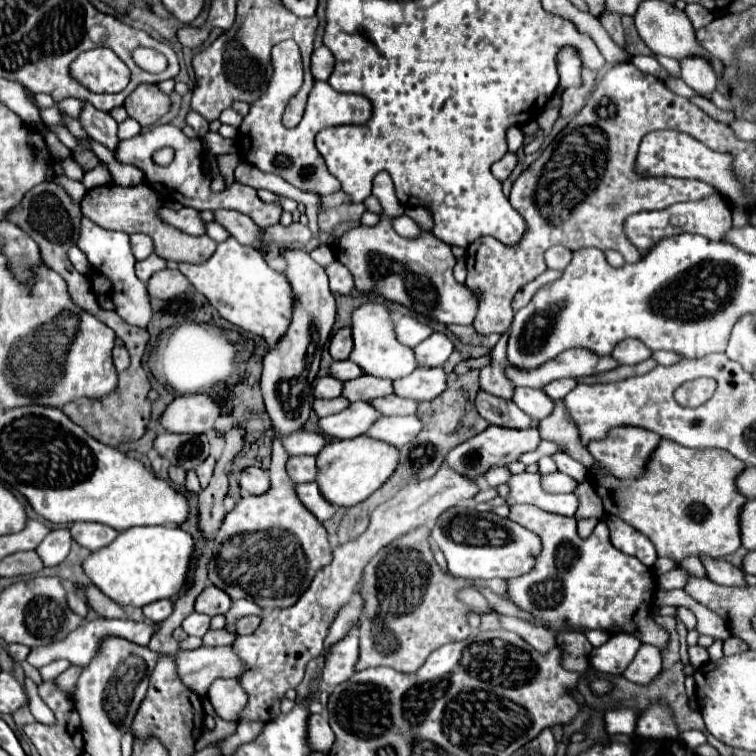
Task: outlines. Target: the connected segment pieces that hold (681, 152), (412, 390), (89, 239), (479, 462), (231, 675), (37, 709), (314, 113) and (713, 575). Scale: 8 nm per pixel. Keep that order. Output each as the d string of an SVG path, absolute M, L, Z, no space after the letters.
M665 129L665 131L651 131L645 135L645 139L641 141L641 149L639 149L639 157L637 157L637 169L639 173L647 173L647 175L675 175L675 177L693 177L693 179L701 179L705 183L715 185L721 193L725 193L727 197L739 201L739 197L743 197L739 191L741 187L737 185L737 181L733 179L731 171L731 157L725 153L717 153L709 151L703 143L699 143L697 139L689 137L687 133L679 133L673 129Z
M419 367L409 377L397 379L397 395L413 397L415 401L431 401L447 389L447 375L443 367Z
M83 219L81 225L81 237L77 241L77 247L87 253L87 259L91 263L91 267L99 273L105 273L111 283L111 299L117 305L117 315L127 321L129 325L137 325L137 327L147 327L151 321L151 303L149 303L149 293L147 293L147 285L143 281L137 279L135 275L135 257L131 251L131 241L129 235L123 231L107 231L95 223L89 223L87 219Z
M533 425L533 429L523 429L523 431L515 431L515 429L501 429L501 427L487 427L483 433L479 433L477 437L471 437L469 441L461 443L459 447L455 447L447 457L445 463L461 473L463 477L475 479L485 475L491 467L507 467L509 463L515 463L523 453L533 451L537 447L539 441L539 429L537 425Z
M199 647L177 655L181 681L199 695L205 695L215 679L239 679L245 669L231 647Z
M25 677L25 689L29 695L29 708L37 722L50 725L55 722L53 712L47 707L37 693L36 684Z
M283 41L273 47L273 65L275 73L265 87L265 95L251 104L249 115L243 119L239 127L239 143L241 155L251 165L259 167L261 171L281 175L287 183L299 187L301 191L321 196L335 193L341 189L339 181L329 173L321 153L315 147L315 135L333 125L349 123L365 123L371 117L371 103L363 95L355 93L339 93L327 81L317 81L309 93L305 115L297 129L287 129L281 123L281 115L291 97L301 89L301 53L295 41Z
M701 555L699 557L705 571L707 571L707 577L713 581L713 583L719 583L719 585L745 585L745 579L743 579L743 571L723 559L713 559L713 557L707 557L707 555Z

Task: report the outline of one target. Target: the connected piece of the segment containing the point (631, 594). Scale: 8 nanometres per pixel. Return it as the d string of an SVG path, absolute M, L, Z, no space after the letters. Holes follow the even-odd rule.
M511 505L511 515L509 519L517 521L519 525L531 529L543 539L543 551L541 557L537 559L537 565L533 567L531 573L521 575L517 579L509 579L509 595L515 605L521 609L529 611L533 609L533 615L549 625L551 631L562 631L561 627L580 628L587 632L590 630L601 629L607 633L615 631L625 631L633 633L639 641L655 645L655 647L665 647L669 635L661 631L653 617L651 617L651 605L653 605L653 593L655 593L655 581L653 573L649 567L645 567L637 557L625 555L623 551L615 549L611 539L609 539L609 529L603 521L599 521L593 529L593 533L587 539L581 539L577 533L577 519L575 517L563 517L557 513L543 511L535 505ZM643 609L643 621L635 623L633 617Z

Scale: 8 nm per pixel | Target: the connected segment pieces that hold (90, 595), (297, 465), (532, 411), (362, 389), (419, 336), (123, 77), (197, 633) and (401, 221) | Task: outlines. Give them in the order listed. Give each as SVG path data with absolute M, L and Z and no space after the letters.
M87 585L83 587L83 595L87 599L87 605L101 617L107 617L107 619L123 619L125 617L125 611L119 603L111 601L105 593L101 593L101 589L97 589L95 585Z
M301 455L289 459L289 477L293 477L295 483L309 483L315 481L315 457Z
M517 387L513 401L535 421L545 419L547 415L553 413L555 401L549 399L541 389L531 389L531 387Z
M365 375L353 381L347 381L343 397L347 397L349 401L373 401L377 397L385 397L391 393L393 393L393 381Z
M409 315L395 321L395 329L397 329L397 339L409 347L419 345L421 341L425 341L433 333L433 329L427 323L421 323L419 319L409 317Z
M91 49L81 53L71 69L87 89L95 93L119 93L127 87L131 71L111 49Z
M191 613L185 621L183 621L183 629L187 635L193 635L193 637L203 637L207 631L209 631L209 623L211 619L207 615L201 615L201 613Z
M407 215L395 217L395 221L391 221L391 225L393 225L393 229L395 229L399 235L403 235L403 237L415 237L415 235L423 233L423 231L415 225L415 221L409 219Z

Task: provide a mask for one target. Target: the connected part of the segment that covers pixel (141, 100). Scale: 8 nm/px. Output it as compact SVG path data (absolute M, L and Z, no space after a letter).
M141 83L125 99L125 109L141 127L149 127L171 109L171 97L165 95L157 85Z

